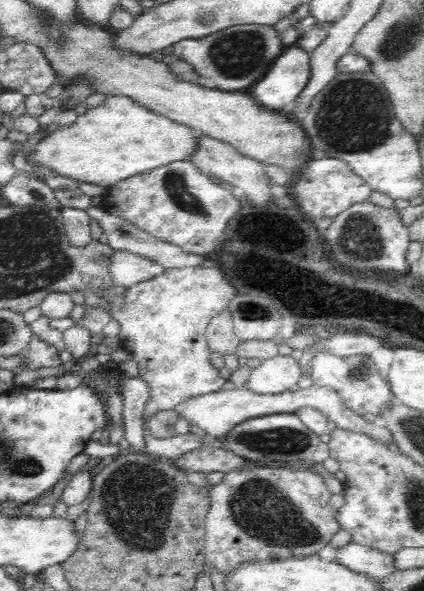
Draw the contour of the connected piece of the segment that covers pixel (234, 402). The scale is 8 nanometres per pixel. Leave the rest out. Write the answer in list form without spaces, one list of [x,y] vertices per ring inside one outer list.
[[[315,385],[308,388],[296,387],[291,391],[284,391],[277,395],[259,395],[249,391],[249,388],[222,389],[221,391],[202,395],[176,407],[177,413],[182,415],[191,424],[203,429],[216,440],[223,438],[227,431],[230,431],[235,425],[254,419],[253,417],[263,417],[263,415],[275,415],[288,413],[293,414],[300,407],[312,407],[319,410],[325,417],[337,424],[337,427],[361,433],[374,441],[379,441],[390,447],[396,444],[395,439],[387,427],[377,427],[372,422],[364,420],[360,415],[345,408],[341,404],[339,394],[329,387],[317,387]]]

